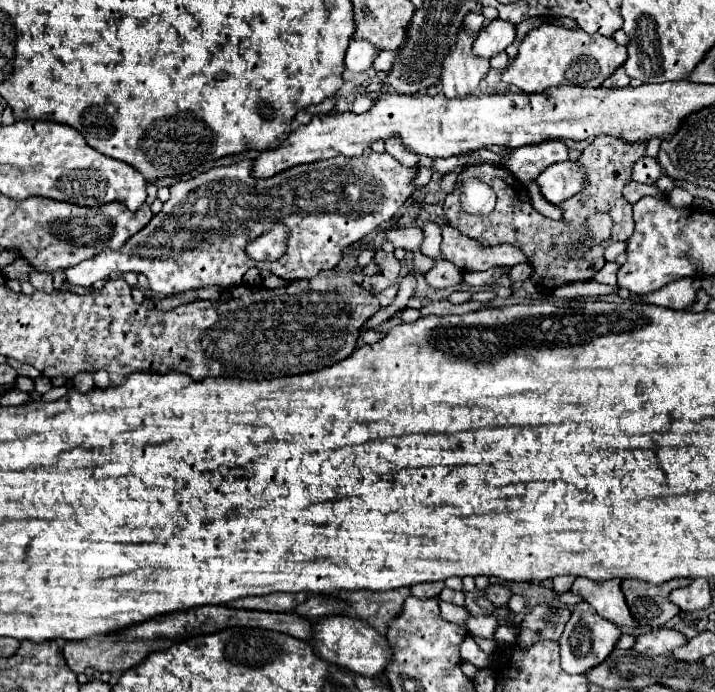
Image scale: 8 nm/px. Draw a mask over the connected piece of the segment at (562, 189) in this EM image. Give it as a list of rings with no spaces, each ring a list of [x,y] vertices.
[[[564,161],[550,165],[550,169],[546,169],[536,183],[548,203],[560,205],[580,193],[584,189],[584,181],[586,173],[582,165],[578,161]]]

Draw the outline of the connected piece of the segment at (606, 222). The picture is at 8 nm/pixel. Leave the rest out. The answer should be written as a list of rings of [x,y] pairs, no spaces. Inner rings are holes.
[[[596,213],[596,217],[592,217],[590,221],[586,221],[584,227],[590,231],[592,239],[598,243],[598,241],[608,239],[610,229],[612,229],[612,221],[610,221],[610,217],[606,217],[604,213]]]

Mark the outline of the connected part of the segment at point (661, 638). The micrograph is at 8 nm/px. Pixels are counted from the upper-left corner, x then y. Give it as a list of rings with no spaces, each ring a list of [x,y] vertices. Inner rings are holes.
[[[660,627],[656,631],[640,635],[634,645],[634,651],[644,653],[644,655],[668,655],[686,643],[688,643],[688,639],[682,633],[678,633],[674,629]]]

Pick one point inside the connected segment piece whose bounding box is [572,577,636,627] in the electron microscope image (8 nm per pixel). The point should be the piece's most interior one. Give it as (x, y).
(605, 596)

